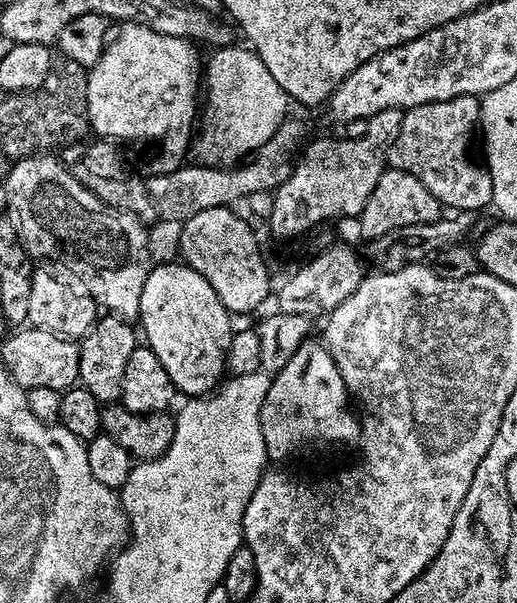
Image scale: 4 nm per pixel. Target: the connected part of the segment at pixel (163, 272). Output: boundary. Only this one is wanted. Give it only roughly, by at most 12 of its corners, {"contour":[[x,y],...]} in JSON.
{"contour":[[156,264],[139,327],[185,397],[226,374],[235,327],[209,282]]}

